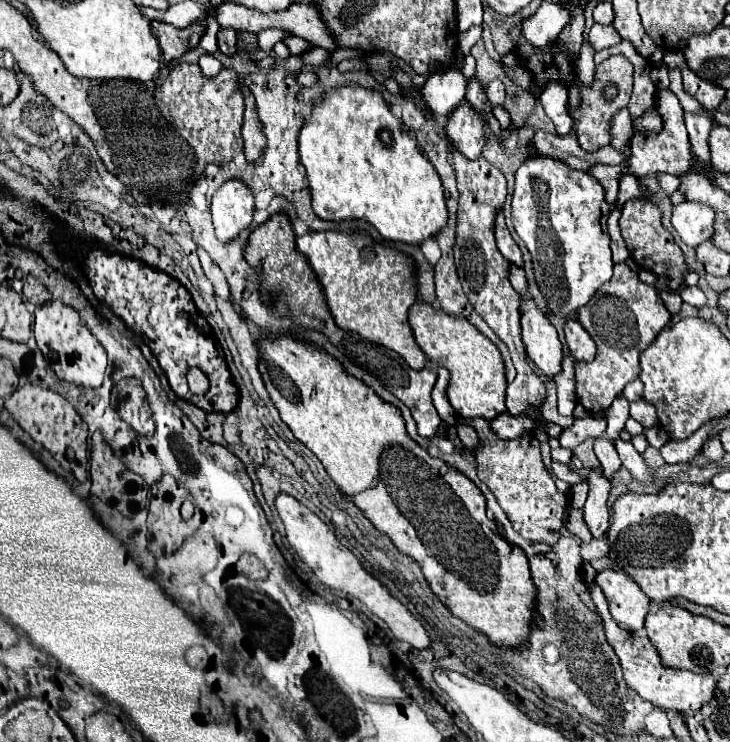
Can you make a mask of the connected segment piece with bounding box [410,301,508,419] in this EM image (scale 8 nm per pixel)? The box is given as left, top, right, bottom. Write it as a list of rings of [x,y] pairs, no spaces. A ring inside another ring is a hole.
[[[414,303],[410,307],[410,327],[414,331],[416,343],[426,353],[426,357],[450,371],[448,399],[456,415],[496,419],[506,411],[506,367],[498,347],[484,337],[466,317],[450,315],[442,309],[434,309],[428,303]]]

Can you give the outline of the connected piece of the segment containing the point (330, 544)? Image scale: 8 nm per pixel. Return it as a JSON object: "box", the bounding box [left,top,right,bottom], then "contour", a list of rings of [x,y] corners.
{"box":[276,493,430,649],"contour":[[[284,493],[276,497],[276,507],[278,507],[280,519],[286,527],[286,537],[290,541],[290,545],[296,549],[296,553],[304,559],[304,563],[314,571],[314,575],[326,587],[344,591],[344,593],[360,599],[374,615],[378,615],[384,623],[388,623],[388,627],[396,639],[410,643],[414,649],[430,649],[430,637],[428,637],[428,631],[424,629],[424,625],[396,597],[392,597],[390,591],[372,573],[368,573],[362,567],[362,563],[356,559],[356,555],[336,539],[336,535],[328,529],[328,525],[318,515],[314,515],[308,507],[304,507],[294,497],[284,495]]]}

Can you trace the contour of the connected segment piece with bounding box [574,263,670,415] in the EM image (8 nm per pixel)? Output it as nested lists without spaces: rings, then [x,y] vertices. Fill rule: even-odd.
[[[614,263],[612,279],[604,283],[580,311],[576,311],[576,317],[598,345],[594,361],[580,364],[577,361],[574,365],[576,397],[588,413],[606,413],[612,401],[622,393],[624,385],[640,375],[638,357],[668,325],[670,313],[656,287],[642,283],[638,273],[626,263]]]

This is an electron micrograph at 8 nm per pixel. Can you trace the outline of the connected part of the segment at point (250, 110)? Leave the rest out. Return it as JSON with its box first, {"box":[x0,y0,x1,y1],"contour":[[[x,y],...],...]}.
{"box":[242,87,264,163],"contour":[[[242,87],[244,91],[244,103],[246,103],[246,111],[244,111],[244,125],[242,125],[242,139],[244,139],[244,155],[248,159],[248,163],[256,161],[260,157],[258,151],[264,149],[264,137],[262,137],[262,131],[260,131],[260,125],[258,125],[258,119],[252,117],[256,115],[256,109],[254,109],[254,99],[252,99],[252,93]]]}

